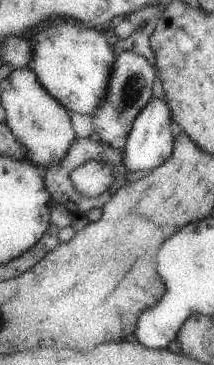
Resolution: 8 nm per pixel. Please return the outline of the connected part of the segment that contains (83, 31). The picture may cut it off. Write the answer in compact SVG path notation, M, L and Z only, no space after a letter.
M79 21L65 22L59 26L41 29L41 32L32 38L32 43L35 45L36 53L29 67L35 69L47 90L58 98L68 110L84 115L96 115L110 92L114 68L118 62L117 50L115 46L109 44L102 30L98 26L86 26Z

